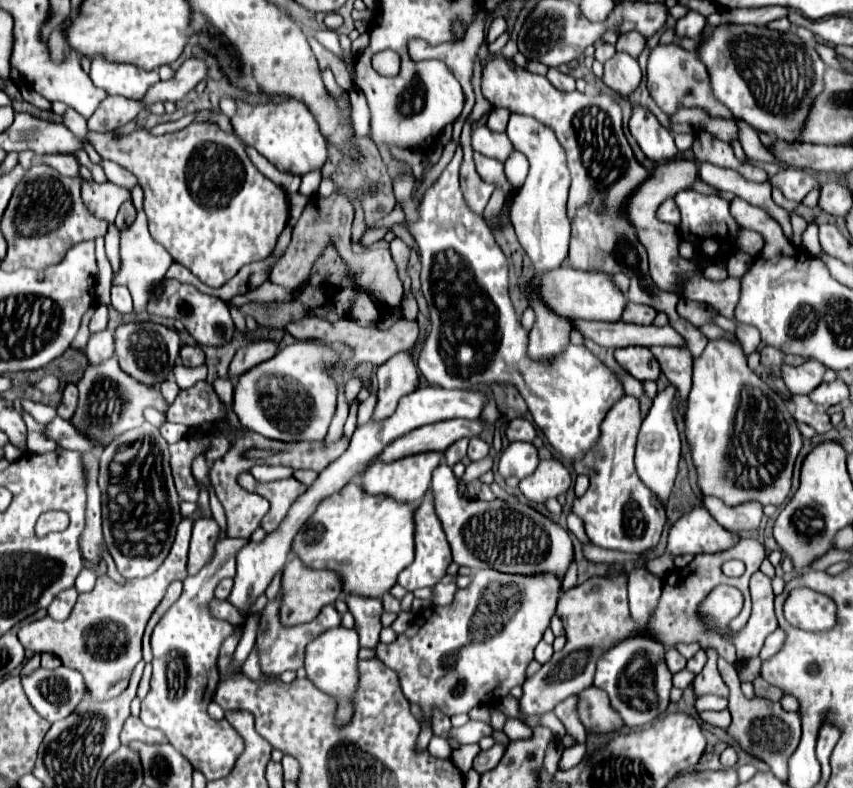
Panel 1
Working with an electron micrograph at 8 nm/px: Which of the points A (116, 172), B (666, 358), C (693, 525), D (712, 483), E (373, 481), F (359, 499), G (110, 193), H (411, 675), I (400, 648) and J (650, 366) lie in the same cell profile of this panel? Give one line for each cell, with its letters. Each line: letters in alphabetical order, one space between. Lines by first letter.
A
B
C
D
E
F
G
H I
J

